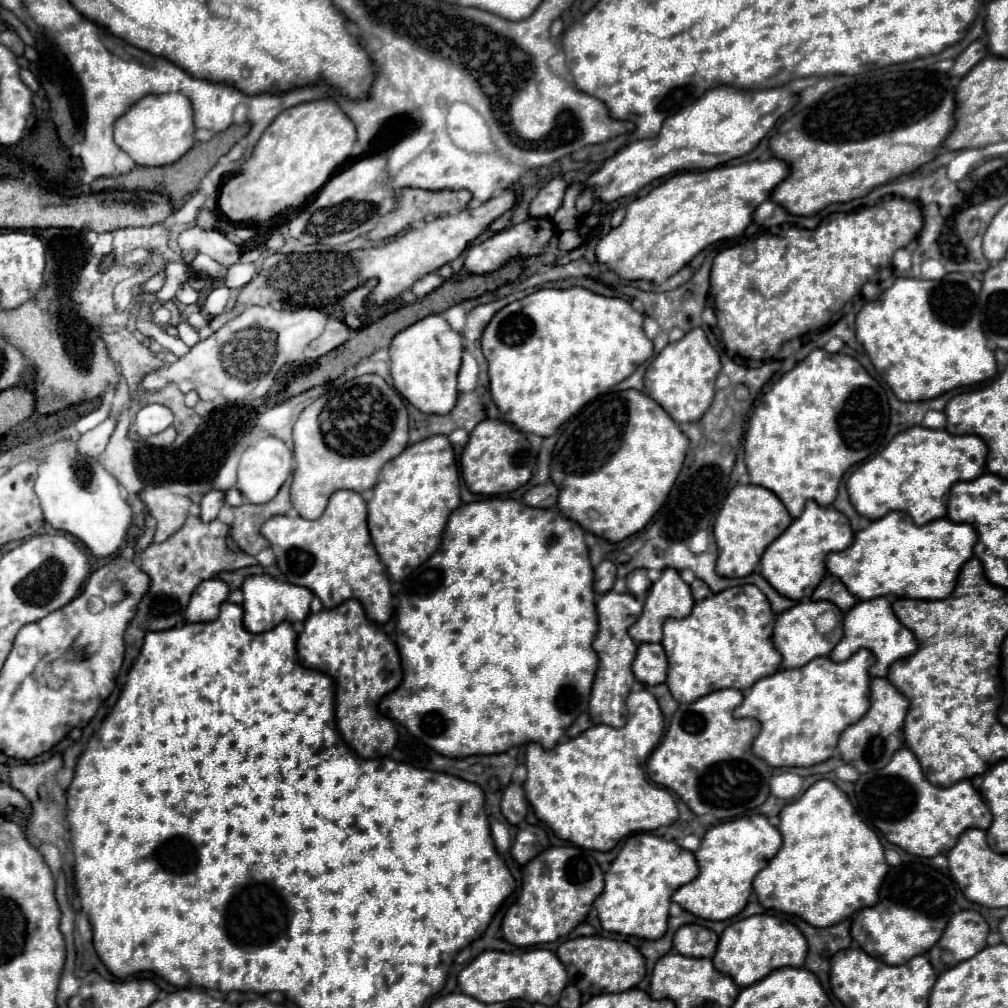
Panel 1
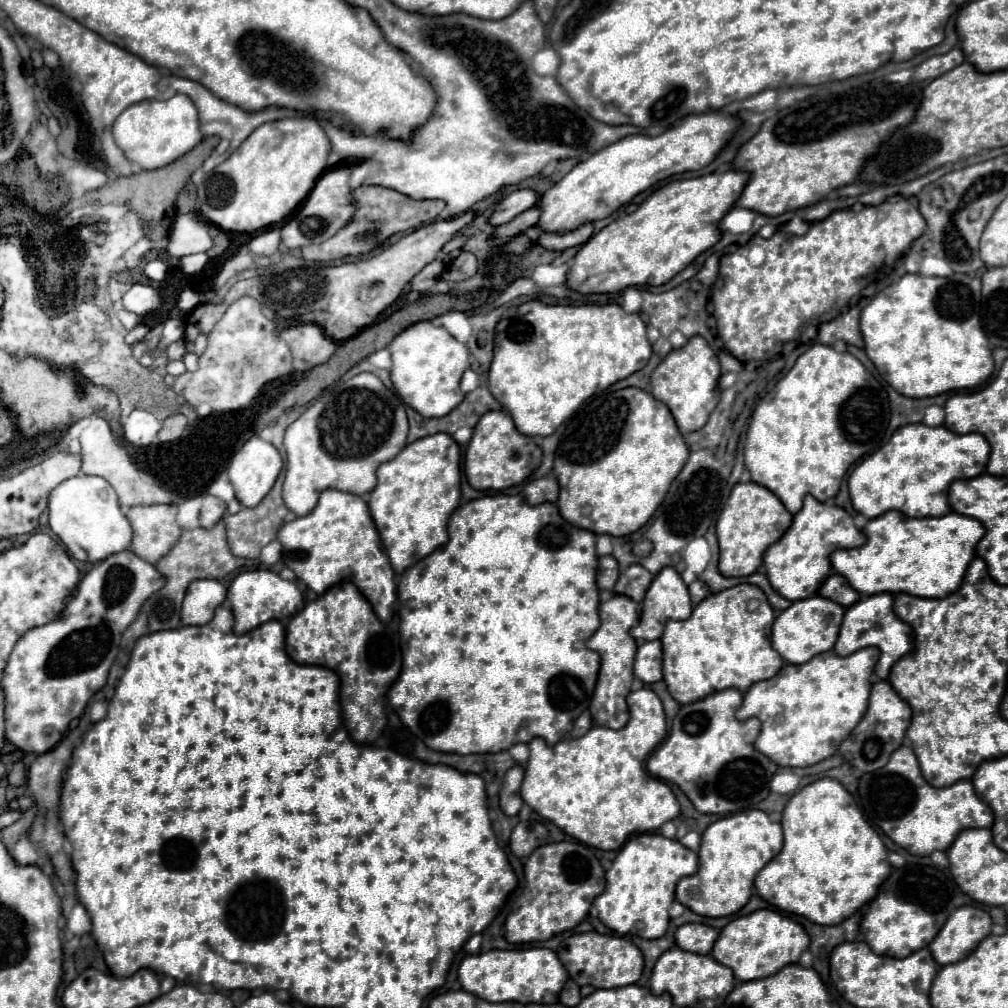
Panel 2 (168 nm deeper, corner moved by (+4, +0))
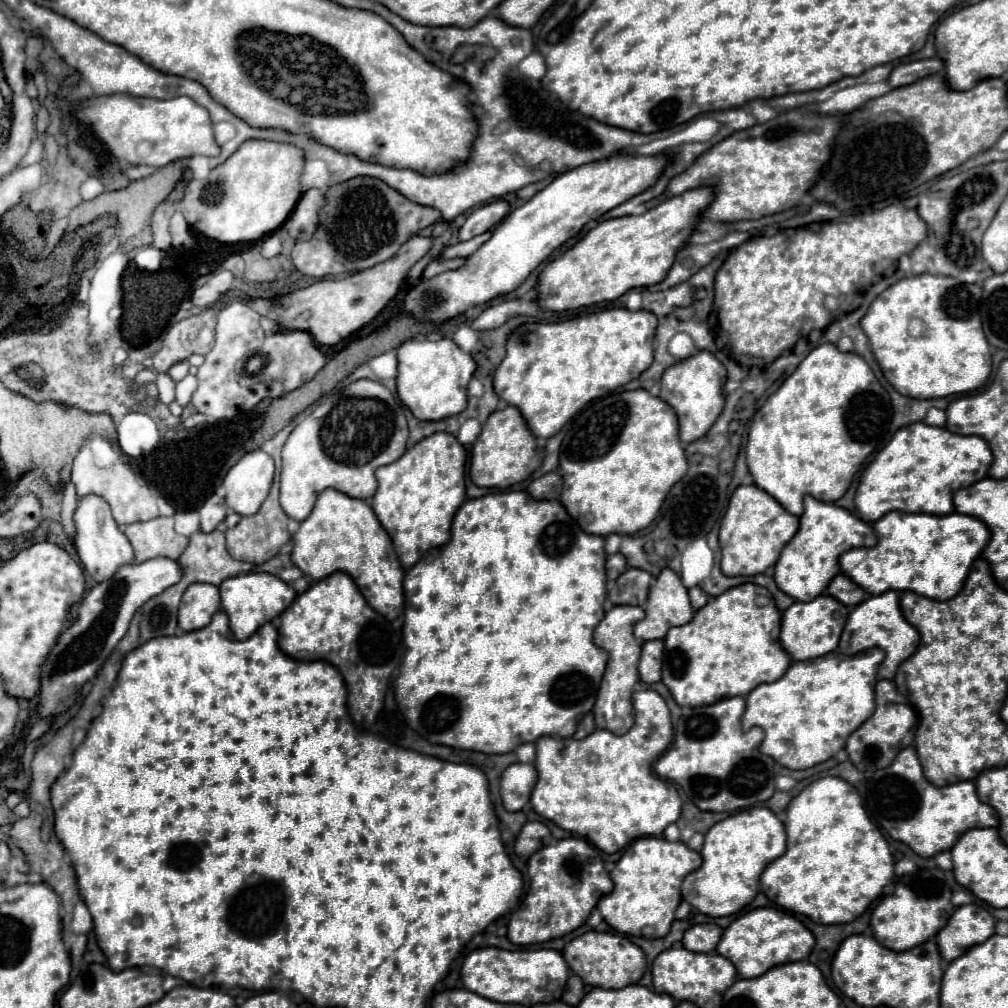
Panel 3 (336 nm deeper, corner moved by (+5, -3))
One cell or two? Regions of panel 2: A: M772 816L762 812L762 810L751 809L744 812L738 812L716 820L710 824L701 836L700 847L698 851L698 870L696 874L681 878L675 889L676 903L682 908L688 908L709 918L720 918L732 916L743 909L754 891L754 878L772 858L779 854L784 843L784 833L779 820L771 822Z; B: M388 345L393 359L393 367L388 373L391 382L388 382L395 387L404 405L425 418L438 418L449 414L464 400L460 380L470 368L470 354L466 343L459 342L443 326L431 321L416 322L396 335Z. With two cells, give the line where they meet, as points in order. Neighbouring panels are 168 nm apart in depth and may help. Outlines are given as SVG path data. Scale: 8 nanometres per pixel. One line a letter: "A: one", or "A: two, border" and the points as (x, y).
A: one
B: one

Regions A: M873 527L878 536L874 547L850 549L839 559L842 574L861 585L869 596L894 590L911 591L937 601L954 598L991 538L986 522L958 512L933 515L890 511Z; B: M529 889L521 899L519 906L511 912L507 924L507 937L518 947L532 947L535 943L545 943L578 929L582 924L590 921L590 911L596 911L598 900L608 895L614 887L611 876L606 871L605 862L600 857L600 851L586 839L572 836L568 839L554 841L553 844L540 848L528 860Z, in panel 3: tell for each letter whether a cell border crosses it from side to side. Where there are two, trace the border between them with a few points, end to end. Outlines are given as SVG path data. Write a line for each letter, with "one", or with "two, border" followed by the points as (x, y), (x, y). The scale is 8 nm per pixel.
A: one
B: one

